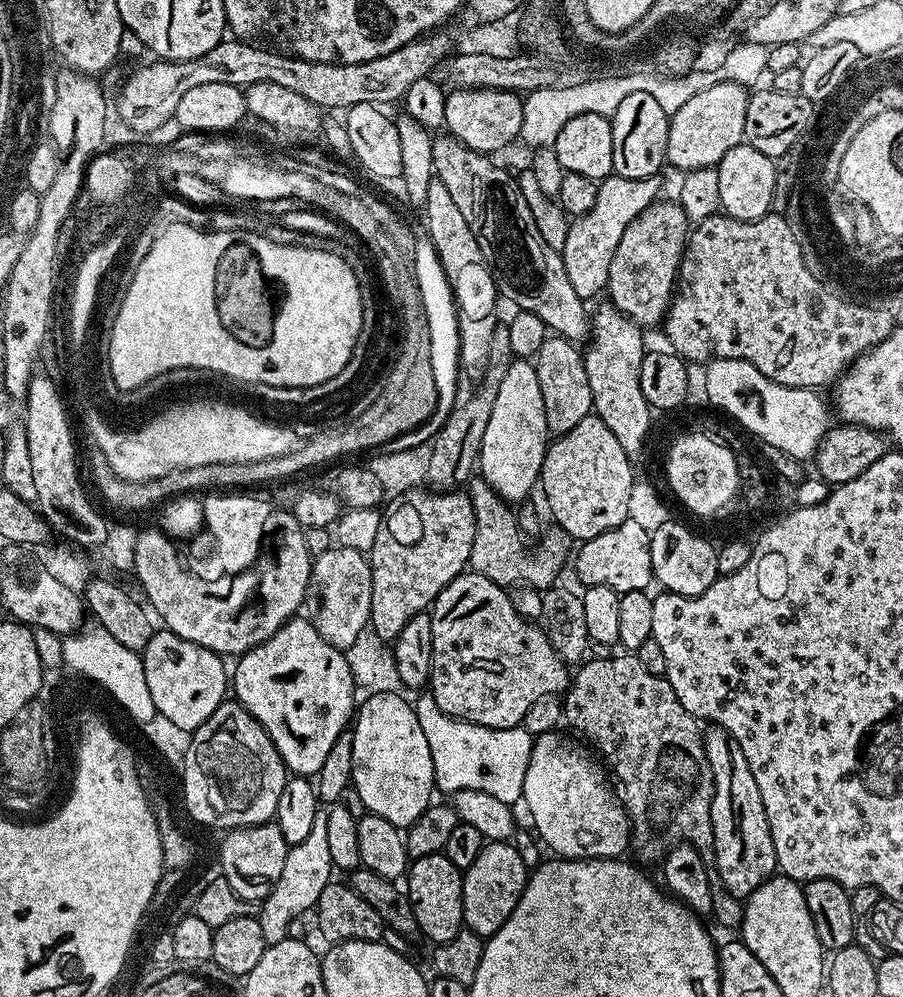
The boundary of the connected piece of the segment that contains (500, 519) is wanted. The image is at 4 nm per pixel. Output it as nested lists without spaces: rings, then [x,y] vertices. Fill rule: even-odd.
[[[476,474],[467,481],[466,491],[470,506],[474,506],[474,546],[468,559],[471,571],[490,578],[490,582],[501,586],[527,585],[529,588],[545,590],[555,585],[561,578],[560,571],[564,563],[569,563],[570,537],[558,526],[547,529],[540,540],[540,545],[531,552],[524,545],[524,536],[516,525],[516,516],[511,512],[509,501],[500,497],[484,477]]]

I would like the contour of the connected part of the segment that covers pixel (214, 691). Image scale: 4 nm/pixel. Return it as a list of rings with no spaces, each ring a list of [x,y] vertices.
[[[156,630],[146,642],[142,659],[150,698],[154,698],[157,713],[165,716],[171,727],[193,733],[224,703],[230,688],[230,672],[224,669],[225,661],[219,652],[211,652],[173,632]]]

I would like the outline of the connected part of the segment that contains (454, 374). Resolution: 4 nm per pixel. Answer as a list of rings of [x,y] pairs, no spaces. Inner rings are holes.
[[[418,216],[410,227],[415,236],[415,279],[419,284],[419,292],[422,294],[423,305],[426,309],[427,321],[430,327],[430,360],[434,375],[436,409],[424,424],[420,424],[419,427],[396,436],[390,442],[383,443],[382,446],[372,448],[370,450],[372,456],[410,450],[411,447],[429,443],[440,432],[441,426],[458,402],[456,392],[458,390],[458,378],[460,379],[460,347],[458,346],[456,304],[452,296],[452,288],[449,286],[445,270],[441,266],[441,260],[434,250],[433,242],[429,238],[426,220],[423,216]]]

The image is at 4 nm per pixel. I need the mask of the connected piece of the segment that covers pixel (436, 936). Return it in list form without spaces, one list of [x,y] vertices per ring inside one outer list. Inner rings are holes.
[[[435,852],[426,858],[412,860],[406,873],[406,891],[408,901],[414,910],[414,918],[418,922],[420,932],[433,945],[450,942],[454,934],[464,928],[464,911],[462,910],[462,886],[464,877],[461,869],[450,862],[443,852]]]

